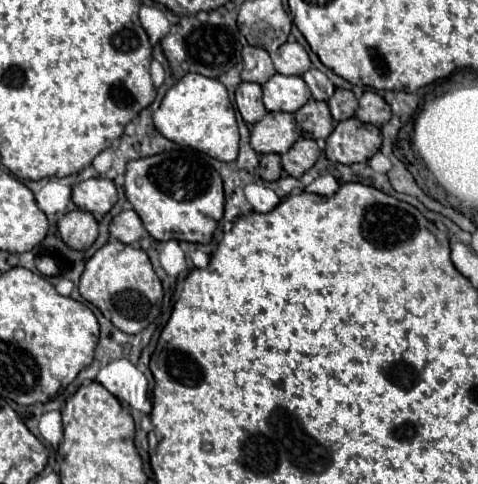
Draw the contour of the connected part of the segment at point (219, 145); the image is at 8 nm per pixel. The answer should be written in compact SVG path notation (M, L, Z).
M186 73L164 95L162 105L154 113L154 125L166 139L208 153L214 159L234 161L234 157L238 157L238 125L234 107L226 87L218 79Z

